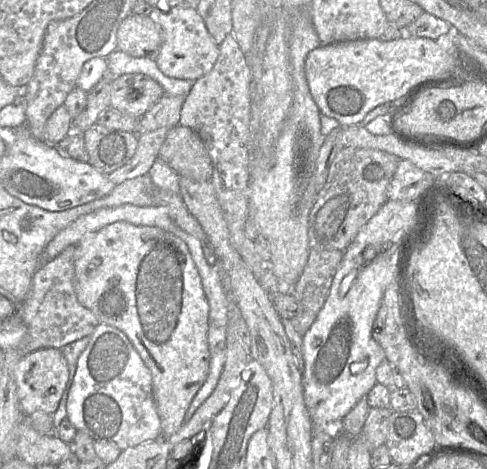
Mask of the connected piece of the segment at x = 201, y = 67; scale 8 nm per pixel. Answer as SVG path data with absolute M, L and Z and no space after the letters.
M176 6L165 13L154 12L154 18L162 35L162 45L155 61L163 74L196 81L210 72L219 56L219 45L213 41L196 8Z

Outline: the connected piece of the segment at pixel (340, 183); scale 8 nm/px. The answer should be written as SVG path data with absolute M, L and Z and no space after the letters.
M343 148L335 156L326 182L318 193L308 221L310 250L344 250L359 230L387 202L387 190L399 158L384 151Z

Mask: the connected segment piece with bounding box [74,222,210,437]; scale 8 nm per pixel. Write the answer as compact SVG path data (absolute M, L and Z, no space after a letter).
M115 222L98 231L87 233L75 247L74 286L79 302L95 315L100 324L110 325L121 330L131 341L151 373L152 391L161 421L162 437L171 436L184 424L185 414L194 396L206 381L210 367L210 353L208 348L209 304L202 288L197 267L186 243L179 237L158 227L138 226L128 222Z

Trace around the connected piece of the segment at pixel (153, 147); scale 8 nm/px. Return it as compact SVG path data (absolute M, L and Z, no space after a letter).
M163 127L138 135L138 146L132 159L123 167L107 175L108 179L118 186L126 180L147 174L158 158L160 148L169 130L169 128Z

